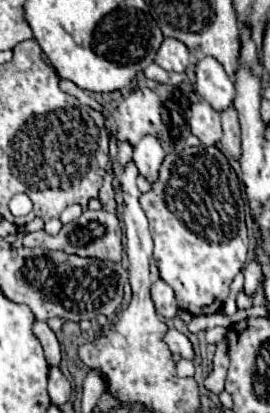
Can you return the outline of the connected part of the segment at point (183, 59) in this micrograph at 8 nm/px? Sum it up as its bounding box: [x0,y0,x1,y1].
[155,38,191,72]

